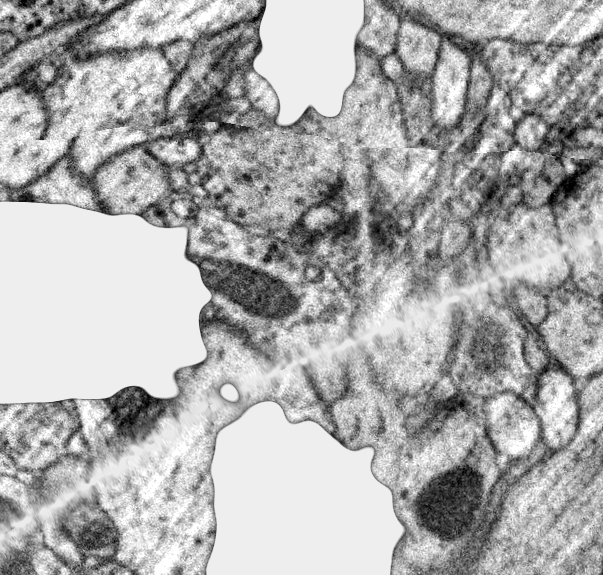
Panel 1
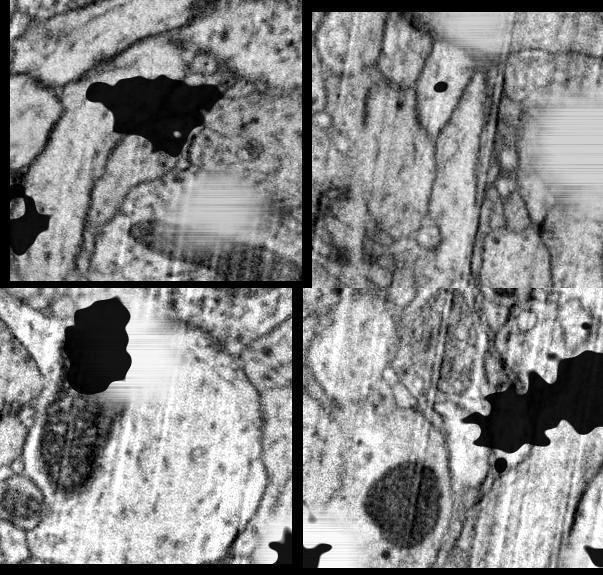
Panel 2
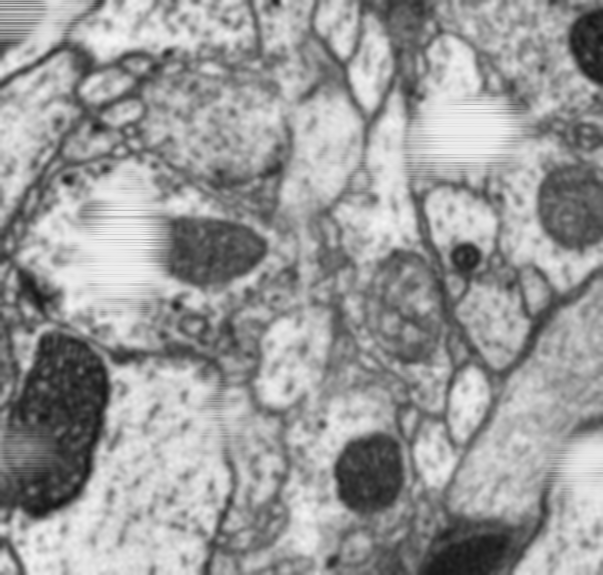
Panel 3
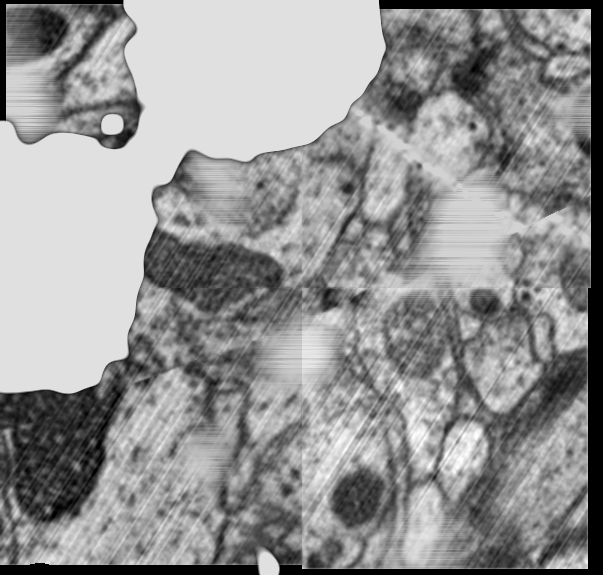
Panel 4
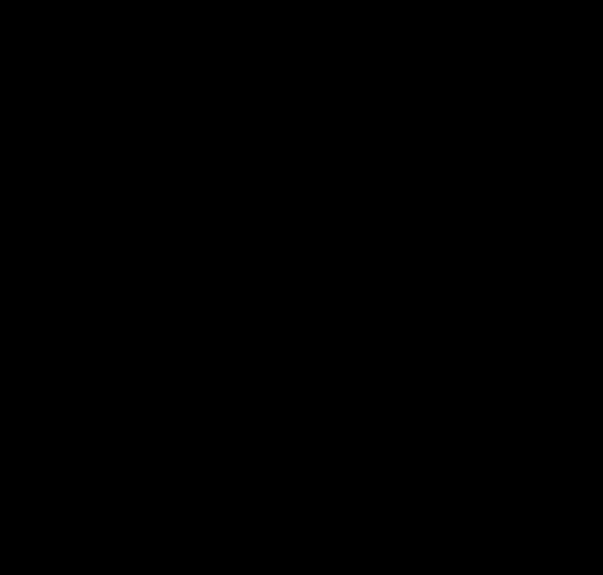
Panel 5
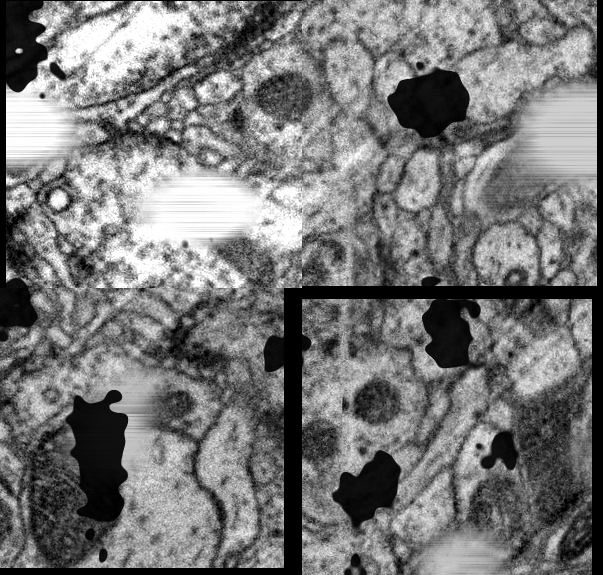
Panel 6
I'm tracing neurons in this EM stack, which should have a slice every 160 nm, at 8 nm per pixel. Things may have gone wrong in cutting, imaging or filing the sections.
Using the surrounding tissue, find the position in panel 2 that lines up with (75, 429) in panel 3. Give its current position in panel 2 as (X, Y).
(98, 439)

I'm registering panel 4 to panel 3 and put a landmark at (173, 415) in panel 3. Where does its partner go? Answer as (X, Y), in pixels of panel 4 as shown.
(187, 410)

